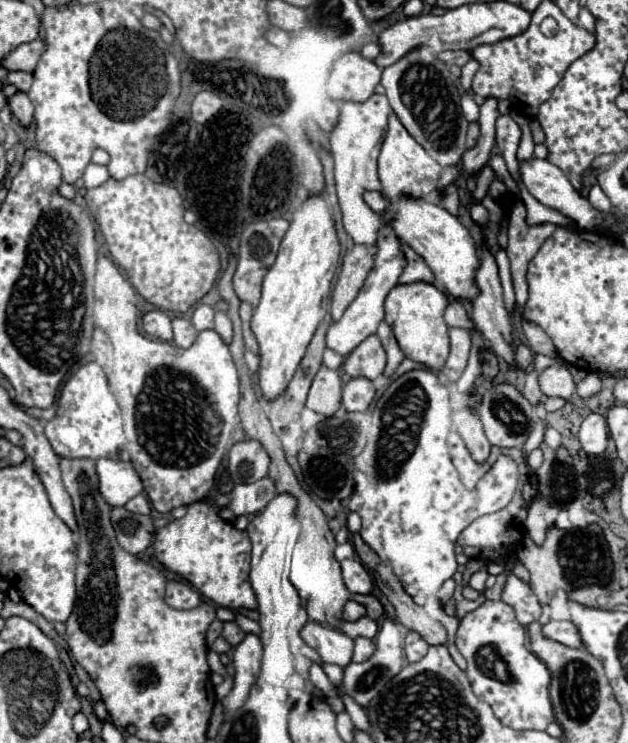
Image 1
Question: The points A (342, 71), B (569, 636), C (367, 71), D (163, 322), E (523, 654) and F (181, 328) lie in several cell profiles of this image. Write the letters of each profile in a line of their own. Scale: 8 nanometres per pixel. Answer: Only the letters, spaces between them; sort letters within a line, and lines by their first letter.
A C
B
D
E
F

